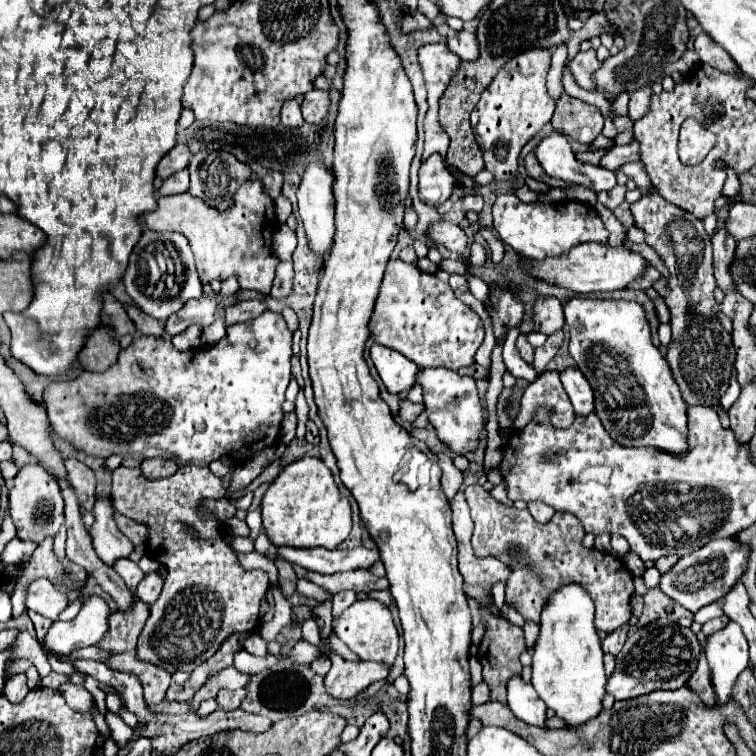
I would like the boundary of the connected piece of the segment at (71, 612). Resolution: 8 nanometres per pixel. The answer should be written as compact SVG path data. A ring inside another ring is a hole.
M82 589L82 591L80 591L80 594L78 596L78 598L72 602L67 608L66 610L64 610L60 616L59 616L59 620L60 621L71 621L72 619L74 619L76 617L76 615L78 614L78 612L81 609L82 603L81 603L81 597L84 593L85 589Z

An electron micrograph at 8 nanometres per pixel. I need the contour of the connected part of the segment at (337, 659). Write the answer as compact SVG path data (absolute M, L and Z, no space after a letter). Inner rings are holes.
M320 643L318 649L322 653L330 655L332 669L326 675L324 685L326 685L326 691L338 699L356 697L368 685L386 679L392 669L386 663L368 663L364 659L358 659L358 663L346 661L340 655L334 655L334 651L332 651L332 647L328 647L328 643Z

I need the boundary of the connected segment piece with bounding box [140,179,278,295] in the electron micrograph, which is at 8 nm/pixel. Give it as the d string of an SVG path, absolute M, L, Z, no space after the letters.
M260 179L246 181L234 195L234 205L228 211L216 211L208 207L202 199L192 197L190 193L170 195L158 199L158 209L146 213L142 225L152 231L180 231L186 235L190 249L196 257L196 269L200 281L206 285L212 279L238 277L242 289L254 289L258 293L270 293L274 281L274 269L278 257L272 253L272 233L276 227L274 201L264 193Z

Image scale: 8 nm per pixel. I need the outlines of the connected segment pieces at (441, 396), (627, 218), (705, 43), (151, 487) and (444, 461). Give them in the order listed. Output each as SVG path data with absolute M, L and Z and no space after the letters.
M420 367L416 381L424 389L424 407L430 423L436 429L438 439L454 453L466 455L478 449L478 443L484 433L484 415L478 397L478 387L472 377L460 377L456 371L440 367Z
M622 203L622 205L618 205L616 209L614 209L614 215L618 217L618 221L622 223L622 225L632 225L632 213L630 213L630 203Z
M700 33L694 41L694 49L696 53L700 55L700 61L702 63L710 63L714 65L716 69L722 69L726 73L734 73L738 71L738 65L734 63L734 59L720 47L716 45L712 39L708 39L706 33Z
M118 467L112 473L112 499L114 511L148 527L146 551L162 567L166 567L168 577L162 589L162 595L156 603L150 605L150 617L138 637L136 659L152 663L156 667L174 671L194 671L200 663L208 661L212 653L220 649L220 643L232 633L254 633L260 625L260 603L270 587L268 575L262 569L246 571L238 563L232 547L222 539L226 525L212 513L200 517L200 503L204 499L222 499L224 497L222 479L216 477L208 467L180 467L172 477L166 479L146 479L140 469Z
M438 455L438 463L440 463L440 469L442 469L442 489L444 489L444 495L448 501L452 501L452 497L456 495L456 491L460 489L462 485L462 471L458 471L454 465L452 465L452 459L448 459L448 455Z

